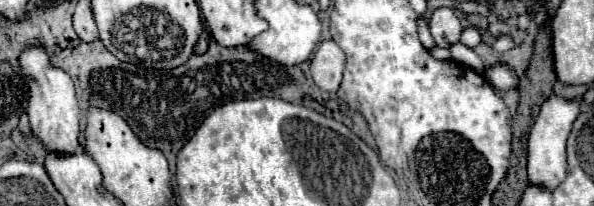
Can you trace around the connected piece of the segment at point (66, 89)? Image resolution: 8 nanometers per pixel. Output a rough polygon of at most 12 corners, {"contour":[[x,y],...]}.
{"contour":[[43,44],[23,48],[31,132],[49,152],[79,150],[71,76]]}

